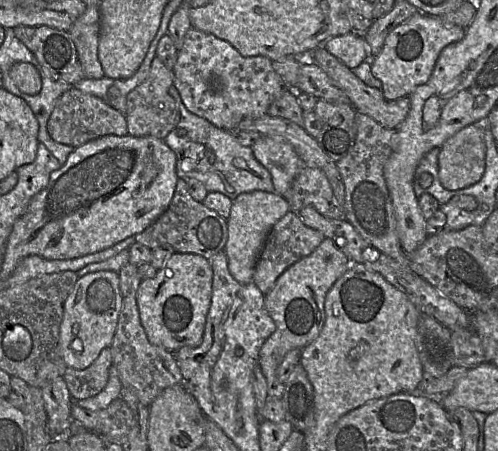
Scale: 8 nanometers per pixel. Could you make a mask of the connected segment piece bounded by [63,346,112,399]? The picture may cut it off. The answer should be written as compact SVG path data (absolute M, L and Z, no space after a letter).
M111 346L104 348L94 362L83 370L67 367L63 375L72 397L77 399L97 395L107 384L112 365Z

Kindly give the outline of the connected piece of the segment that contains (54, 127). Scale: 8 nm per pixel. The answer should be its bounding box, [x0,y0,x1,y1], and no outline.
[47,87,128,148]

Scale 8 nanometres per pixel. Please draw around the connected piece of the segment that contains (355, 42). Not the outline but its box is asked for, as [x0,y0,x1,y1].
[323,32,372,70]

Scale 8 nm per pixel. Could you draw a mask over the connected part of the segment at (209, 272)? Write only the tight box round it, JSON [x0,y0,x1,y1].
[137,252,213,353]

